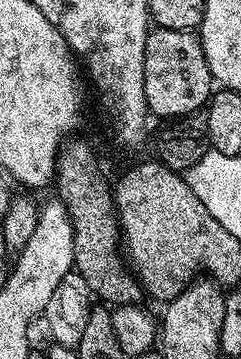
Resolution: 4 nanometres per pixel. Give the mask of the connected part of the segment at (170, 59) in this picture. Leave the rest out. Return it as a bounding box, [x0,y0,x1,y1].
[144,27,214,118]

